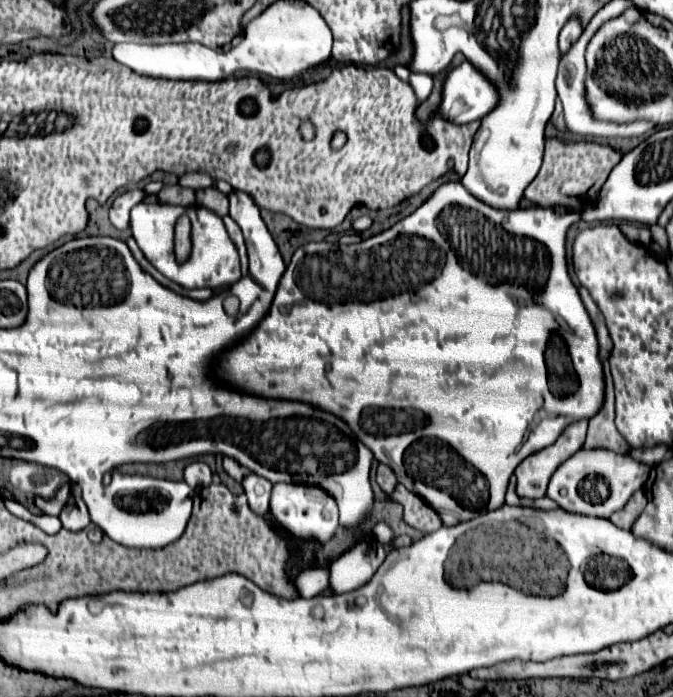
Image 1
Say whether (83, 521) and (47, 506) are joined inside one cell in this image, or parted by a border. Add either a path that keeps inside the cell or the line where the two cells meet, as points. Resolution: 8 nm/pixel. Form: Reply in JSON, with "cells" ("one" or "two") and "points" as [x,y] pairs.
{"cells":"two","points":[[59,516],[61,514],[61,511],[64,511],[65,505],[69,502],[69,499],[72,497]]}

